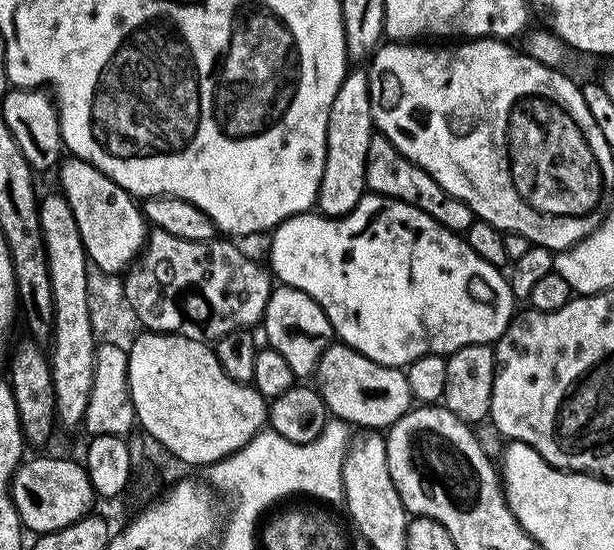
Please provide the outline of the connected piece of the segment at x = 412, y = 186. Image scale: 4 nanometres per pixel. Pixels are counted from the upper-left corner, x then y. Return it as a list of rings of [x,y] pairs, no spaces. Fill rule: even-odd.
[[[381,134],[372,135],[371,141],[369,142],[369,158],[367,159],[365,179],[367,180],[367,188],[370,189],[374,195],[388,196],[394,200],[405,202],[409,206],[417,206],[417,210],[429,214],[441,226],[445,226],[451,232],[465,234],[469,230],[471,223],[477,218],[475,212],[468,204],[461,202],[453,194],[446,192],[425,169],[414,164],[409,158],[405,158],[401,154],[401,150],[397,150],[397,146],[393,146],[393,142],[389,142],[389,138],[385,138]]]

